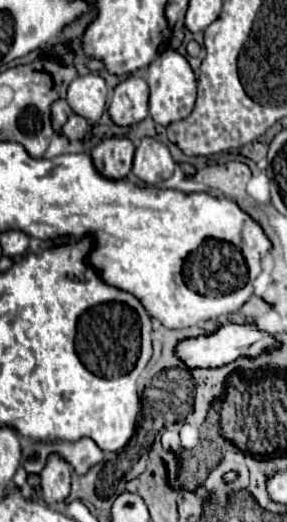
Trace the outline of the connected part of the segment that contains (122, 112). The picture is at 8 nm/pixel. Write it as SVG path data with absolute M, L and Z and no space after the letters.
M130 76L122 80L112 94L110 108L112 120L118 126L138 124L148 116L148 84L142 78Z

